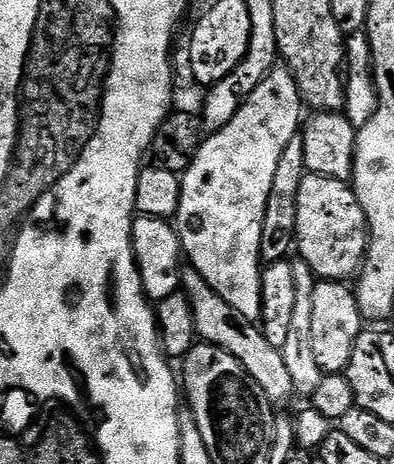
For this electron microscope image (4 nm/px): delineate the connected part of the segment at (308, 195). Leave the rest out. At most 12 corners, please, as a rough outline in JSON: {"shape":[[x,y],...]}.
{"shape":[[308,172],[295,248],[319,280],[363,267],[365,210],[346,180]]}

